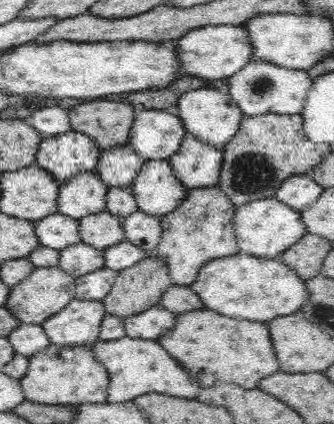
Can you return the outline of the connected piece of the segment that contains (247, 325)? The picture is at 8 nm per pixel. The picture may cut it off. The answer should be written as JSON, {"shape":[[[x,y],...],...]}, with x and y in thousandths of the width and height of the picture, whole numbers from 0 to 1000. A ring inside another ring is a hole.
{"shape":[[[584,731],[530,745],[524,774],[482,785],[470,804],[560,873],[602,910],[638,910],[650,896],[698,901],[728,915],[763,915],[769,901],[835,873],[805,778],[787,759],[698,755],[626,731]],[[608,792],[608,811],[602,811]]]}

